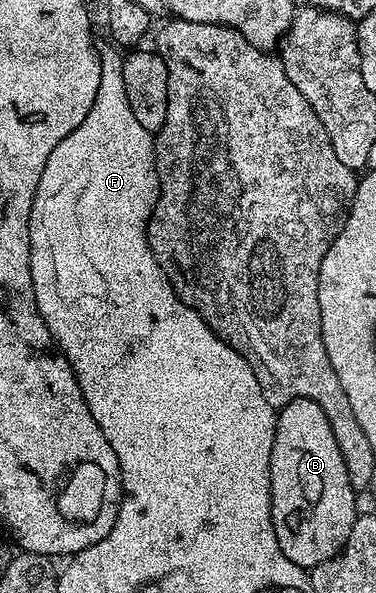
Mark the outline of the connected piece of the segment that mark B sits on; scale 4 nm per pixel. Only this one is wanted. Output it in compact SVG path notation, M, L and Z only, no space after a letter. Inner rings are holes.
M299 398L279 407L274 448L270 452L270 496L272 523L274 536L278 536L278 548L282 548L282 552L290 556L294 564L305 568L317 566L322 564L322 560L330 560L330 556L334 556L346 544L350 528L354 528L354 520L358 516L358 492L350 484L346 460L342 460L342 452L338 452L338 440L334 440L330 420L326 420L326 412L322 412L322 408L314 404L314 400Z

